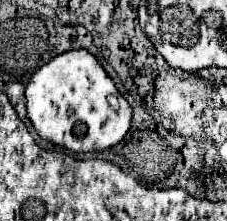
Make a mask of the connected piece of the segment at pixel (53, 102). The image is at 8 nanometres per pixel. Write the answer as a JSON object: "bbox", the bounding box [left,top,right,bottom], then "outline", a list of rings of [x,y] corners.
{"bbox":[26,49,132,153],"outline":[[[72,49],[52,57],[26,85],[28,117],[42,139],[74,153],[114,147],[130,129],[132,107],[116,89],[98,59],[86,49]]]}

